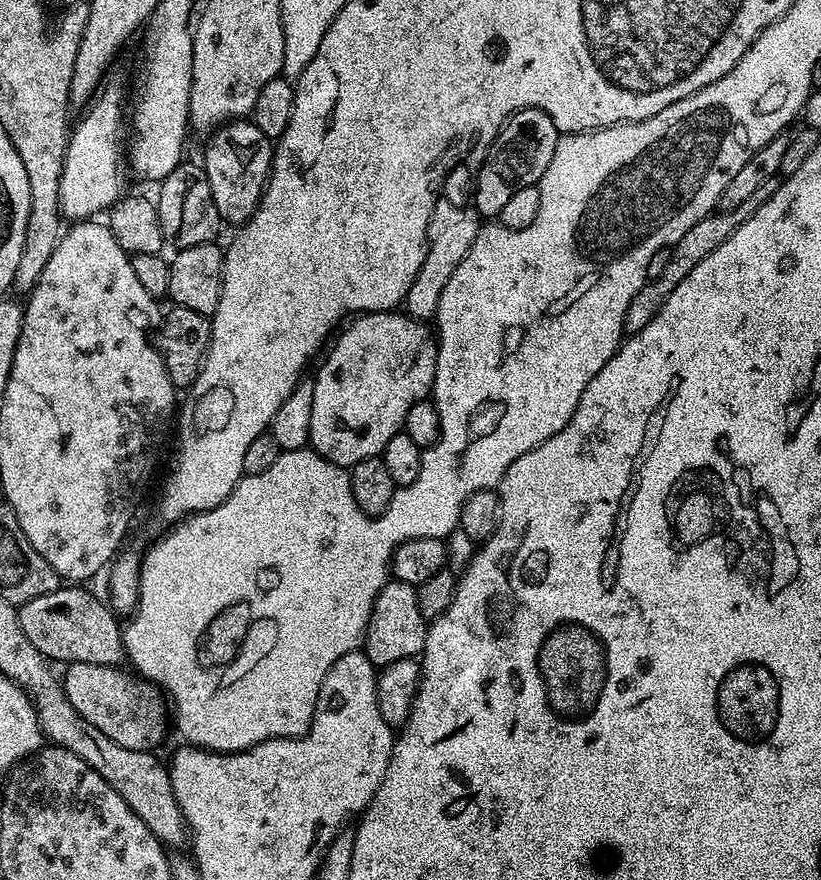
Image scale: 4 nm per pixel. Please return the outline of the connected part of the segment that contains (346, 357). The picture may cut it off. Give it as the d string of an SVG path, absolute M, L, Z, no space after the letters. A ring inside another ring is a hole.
M400 310L365 312L352 322L340 337L335 337L336 345L334 340L327 349L329 352L324 365L316 372L316 380L311 381L314 406L310 410L308 435L312 451L349 470L358 462L383 453L386 442L403 429L410 406L419 400L429 399L436 373L436 337L427 323L415 320Z

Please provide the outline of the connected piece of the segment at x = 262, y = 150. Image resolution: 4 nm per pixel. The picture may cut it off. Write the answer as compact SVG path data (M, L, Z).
M247 119L234 120L231 124L220 125L215 129L212 138L208 149L204 152L204 161L202 161L204 177L210 182L210 190L214 190L214 203L218 206L221 221L225 225L243 226L260 208L264 185L267 184L272 171L273 141L268 140L266 134L262 134L262 130L258 130L258 126Z

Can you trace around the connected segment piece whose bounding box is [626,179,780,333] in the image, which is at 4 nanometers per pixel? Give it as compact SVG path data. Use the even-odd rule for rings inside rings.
M779 179L766 182L762 188L754 190L751 198L746 198L746 202L742 202L742 206L734 206L732 212L714 210L706 218L694 222L694 226L690 226L690 230L686 230L686 234L682 234L678 243L672 245L667 253L668 261L665 262L664 269L657 274L656 280L655 276L649 279L642 286L642 290L638 290L638 294L634 294L626 321L627 331L629 333L642 331L652 321L654 314L658 314L658 310L662 310L662 302L666 302L666 298L670 298L674 286L678 286L678 282L682 282L682 278L686 278L686 274L690 274L690 270L694 270L694 266L698 266L698 262L702 262L702 258L714 254L714 250L718 250L718 246L722 246L722 242L726 242L726 238L730 238L730 234L734 234L734 230L738 230L738 226L742 226L742 222L746 222L746 218L750 218L750 214L754 214L754 210L758 210L758 206L762 206L762 202L770 199L774 190L778 190L779 185Z

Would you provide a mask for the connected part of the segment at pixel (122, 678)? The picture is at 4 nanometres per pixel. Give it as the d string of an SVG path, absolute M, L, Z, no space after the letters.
M94 662L69 664L62 672L64 693L80 717L90 722L90 726L102 730L106 738L118 742L118 746L126 750L152 752L163 742L164 731L170 728L170 708L165 693L139 675L120 670L116 666L98 666Z

